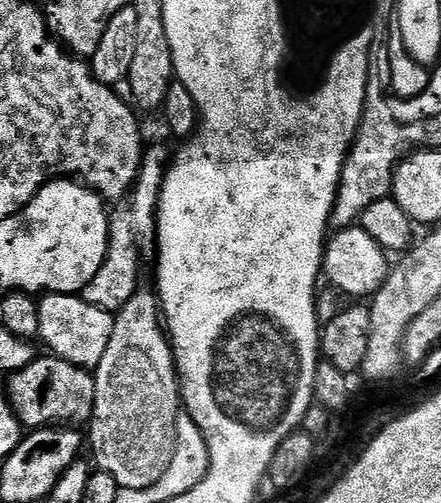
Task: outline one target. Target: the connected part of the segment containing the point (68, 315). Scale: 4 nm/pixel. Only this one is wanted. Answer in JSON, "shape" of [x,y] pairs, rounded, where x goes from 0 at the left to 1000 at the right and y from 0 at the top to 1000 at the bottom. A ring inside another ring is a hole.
{"shape":[[[98,584],[84,596],[88,626],[88,668],[107,682],[111,696],[134,714],[150,714],[195,736],[215,736],[227,710],[236,710],[236,694],[245,694],[245,678],[254,670],[259,626],[195,600],[177,586]]]}

